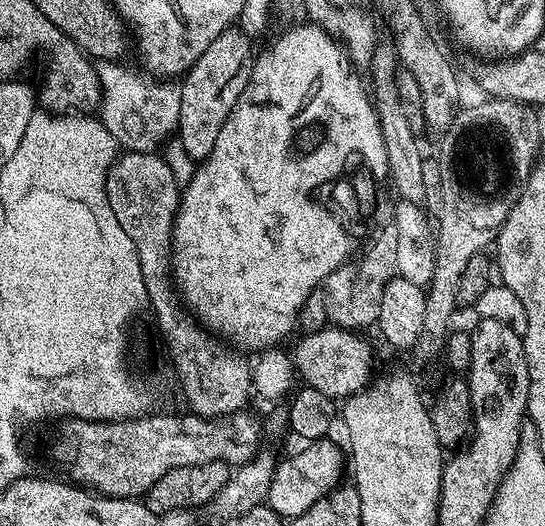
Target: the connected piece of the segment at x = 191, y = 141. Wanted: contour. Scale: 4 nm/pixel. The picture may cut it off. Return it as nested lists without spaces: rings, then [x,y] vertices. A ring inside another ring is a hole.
[[[240,28],[224,30],[222,34],[215,36],[215,40],[211,40],[211,48],[207,48],[207,52],[203,52],[199,60],[195,60],[195,64],[187,71],[180,83],[179,141],[183,144],[187,156],[193,158],[194,163],[200,164],[211,156],[211,148],[215,148],[215,140],[219,140],[219,132],[223,124],[227,124],[227,116],[231,116],[231,108],[235,108],[243,88],[247,88],[255,61],[255,49],[253,50],[249,42],[252,42],[250,35]]]

